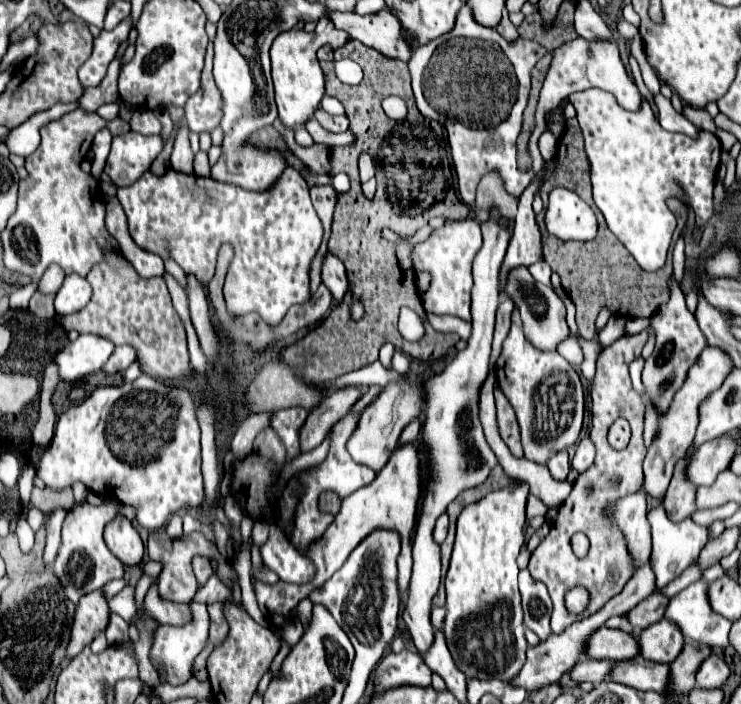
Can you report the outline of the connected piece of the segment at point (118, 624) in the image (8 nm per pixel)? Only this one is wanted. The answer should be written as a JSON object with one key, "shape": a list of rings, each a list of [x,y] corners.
{"shape":[[[112,614],[110,624],[108,624],[108,628],[104,630],[104,634],[106,634],[106,638],[108,638],[108,644],[126,642],[126,640],[128,640],[128,624],[126,624],[120,616]]]}

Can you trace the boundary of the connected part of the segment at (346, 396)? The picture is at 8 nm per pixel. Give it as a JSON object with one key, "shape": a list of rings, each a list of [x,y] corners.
{"shape":[[[346,386],[332,390],[330,396],[324,400],[324,406],[320,410],[312,410],[306,424],[300,430],[300,442],[302,450],[310,452],[316,446],[322,444],[328,430],[360,400],[362,390],[356,386]]]}

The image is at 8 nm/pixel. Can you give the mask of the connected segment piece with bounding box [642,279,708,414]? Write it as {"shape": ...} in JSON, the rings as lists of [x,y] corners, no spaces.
{"shape":[[[671,280],[670,300],[662,304],[656,314],[652,314],[652,328],[656,330],[656,348],[652,356],[646,360],[644,372],[642,372],[642,384],[646,386],[644,400],[656,408],[658,414],[666,414],[670,408],[670,402],[674,394],[682,388],[690,366],[696,362],[700,352],[708,346],[706,336],[698,328],[698,322],[692,312],[688,312],[684,304],[684,294],[680,290],[677,281]]]}

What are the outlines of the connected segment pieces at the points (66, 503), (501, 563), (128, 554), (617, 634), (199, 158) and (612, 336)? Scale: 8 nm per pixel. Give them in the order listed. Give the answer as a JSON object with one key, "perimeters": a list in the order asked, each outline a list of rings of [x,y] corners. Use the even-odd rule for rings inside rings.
{"perimeters":[[[[34,488],[32,504],[36,508],[40,508],[42,512],[50,512],[54,508],[72,508],[76,502],[74,502],[74,496],[72,496],[70,488],[64,488],[64,490]]],[[[528,484],[508,486],[504,490],[496,490],[486,494],[476,504],[468,504],[458,516],[456,542],[452,550],[450,568],[446,574],[446,620],[444,620],[444,636],[452,658],[460,672],[466,674],[468,680],[514,680],[526,662],[528,642],[524,638],[522,624],[522,606],[518,592],[518,564],[516,558],[524,544],[524,528],[526,528],[526,498]]],[[[126,516],[114,518],[106,530],[104,540],[110,552],[124,564],[124,566],[138,566],[144,558],[144,544],[136,528]]],[[[602,626],[588,642],[590,658],[596,660],[616,660],[626,662],[640,654],[640,642],[636,634],[628,634],[622,630]]],[[[198,152],[194,158],[194,174],[198,176],[210,176],[210,164],[208,164],[208,154],[206,152]]],[[[610,316],[606,328],[600,332],[600,344],[606,348],[614,340],[618,340],[620,336],[624,336],[624,326],[626,326],[626,320],[622,316]]]]}

